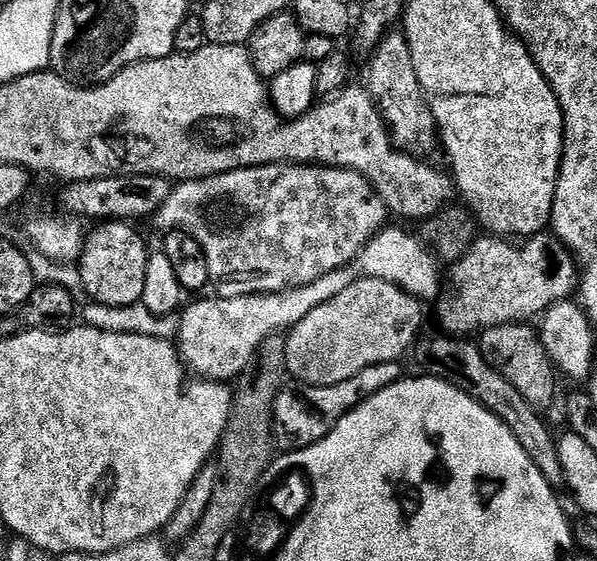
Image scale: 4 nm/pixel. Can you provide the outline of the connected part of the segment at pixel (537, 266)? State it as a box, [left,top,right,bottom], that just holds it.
[439,234,581,338]

